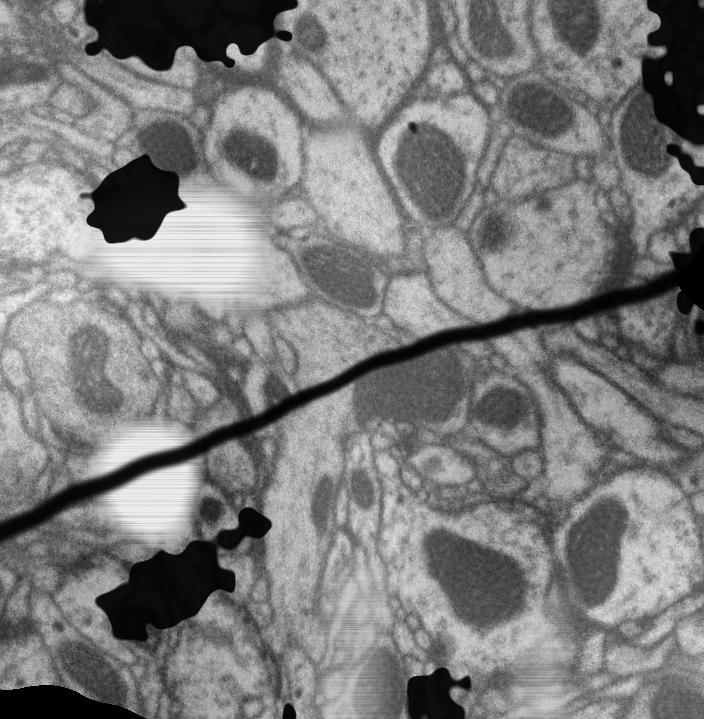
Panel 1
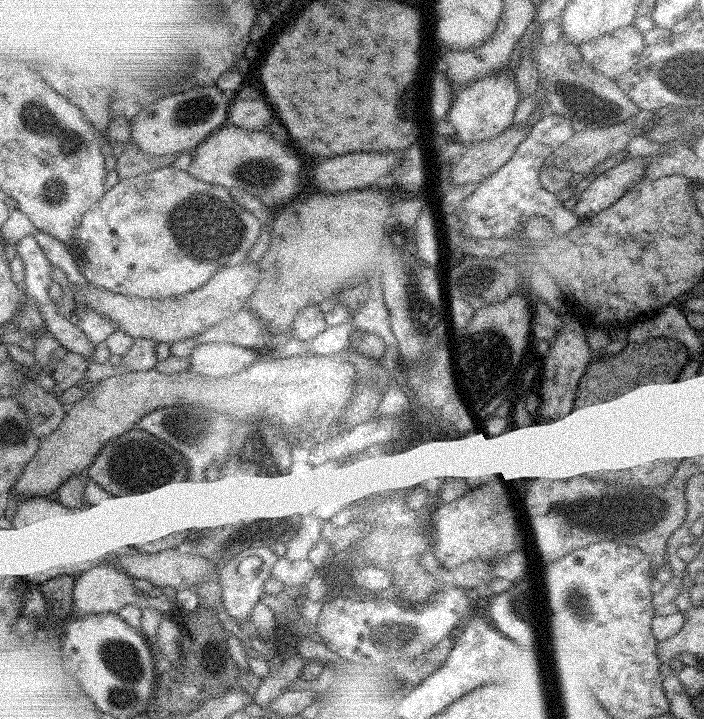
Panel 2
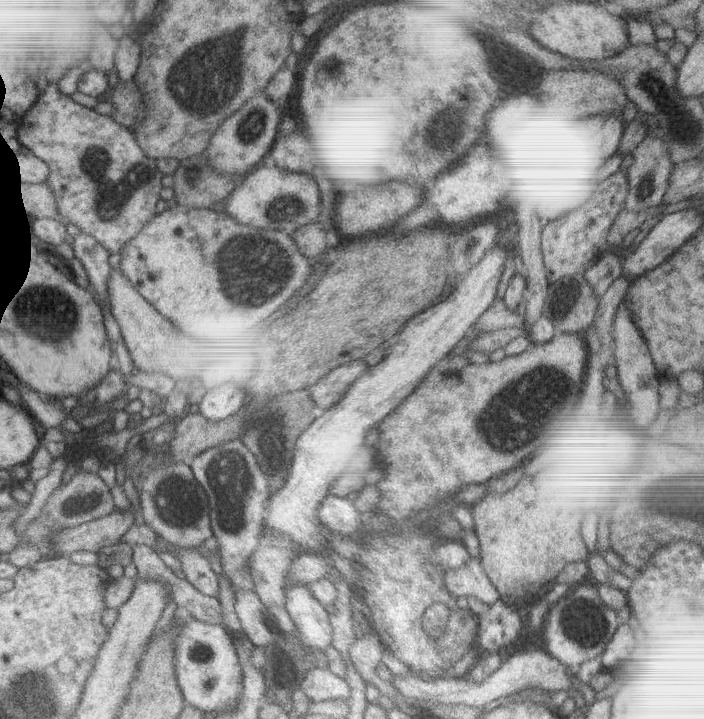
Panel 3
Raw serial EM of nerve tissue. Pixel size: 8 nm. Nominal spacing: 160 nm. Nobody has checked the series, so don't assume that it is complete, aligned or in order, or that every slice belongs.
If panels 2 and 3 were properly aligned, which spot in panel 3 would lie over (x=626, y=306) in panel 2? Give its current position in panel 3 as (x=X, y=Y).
(x=690, y=350)

